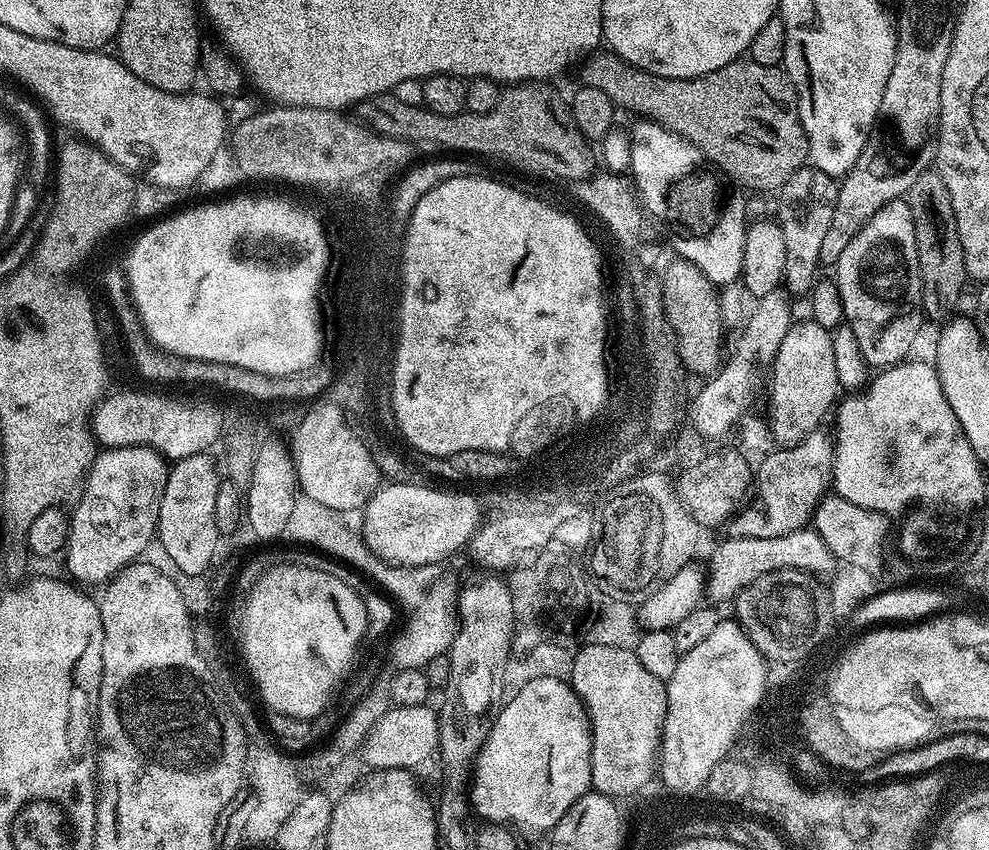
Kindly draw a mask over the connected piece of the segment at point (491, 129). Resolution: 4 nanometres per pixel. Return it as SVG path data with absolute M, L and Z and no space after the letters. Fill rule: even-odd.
M525 82L509 87L501 95L495 110L481 116L467 110L459 116L434 114L425 107L398 102L395 94L368 96L355 105L354 112L355 119L373 132L406 140L412 146L425 140L428 144L449 148L452 154L504 156L571 182L578 182L593 171L589 141L575 124L569 101L563 100L544 82Z

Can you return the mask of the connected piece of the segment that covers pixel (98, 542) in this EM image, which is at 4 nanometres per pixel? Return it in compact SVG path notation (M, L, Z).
M104 448L97 455L79 493L80 501L76 509L71 509L68 521L67 575L77 585L103 586L123 568L137 563L143 557L140 555L147 550L151 540L153 543L158 532L162 494L166 490L169 467L169 461L152 448Z

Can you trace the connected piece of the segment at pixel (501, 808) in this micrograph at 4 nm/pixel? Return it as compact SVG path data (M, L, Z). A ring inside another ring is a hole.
M537 678L513 692L476 755L470 772L470 808L492 826L548 834L562 814L592 788L588 711L567 679Z

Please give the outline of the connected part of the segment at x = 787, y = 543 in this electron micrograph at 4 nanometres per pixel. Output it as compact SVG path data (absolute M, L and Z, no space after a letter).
M811 527L794 530L794 534L782 534L778 538L758 538L741 534L733 540L724 540L716 548L716 573L710 576L710 592L720 600L731 601L750 582L770 574L774 570L793 568L807 572L816 578L826 577L837 567L838 561L832 551L822 542L820 535Z

